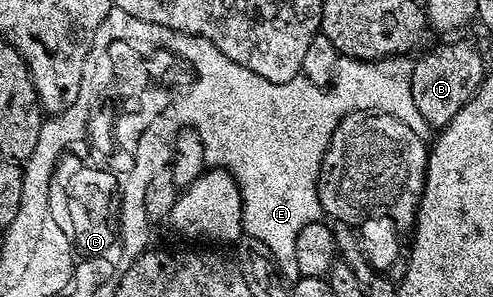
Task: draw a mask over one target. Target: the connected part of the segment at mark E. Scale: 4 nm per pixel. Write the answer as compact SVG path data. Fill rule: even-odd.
M187 44L181 46L184 56L196 63L196 68L200 70L200 81L197 83L197 90L193 90L193 94L189 94L189 98L178 109L171 109L163 115L163 120L166 126L176 131L179 124L177 117L181 114L181 120L186 127L194 130L204 128L205 126L214 126L219 128L219 132L223 132L223 140L225 142L225 170L228 170L231 177L237 181L237 187L241 193L243 200L243 230L246 235L250 234L257 242L262 242L266 246L264 249L267 251L268 257L275 263L276 269L279 271L282 279L289 278L288 280L296 280L301 277L299 272L299 264L295 261L295 240L299 240L299 232L303 232L303 228L307 228L307 224L312 222L322 221L323 211L321 209L321 201L319 200L319 192L317 191L317 177L321 174L321 165L323 164L323 156L329 147L331 136L335 132L335 128L345 118L354 112L365 112L370 109L369 106L369 86L389 86L389 106L387 112L391 116L395 116L395 120L403 120L403 124L407 124L407 128L411 128L411 132L425 136L430 133L431 128L427 124L427 120L423 120L423 116L419 112L419 108L415 104L415 95L411 92L411 72L413 71L414 59L409 56L394 56L392 58L380 58L378 62L361 62L357 58L342 57L337 64L337 73L331 83L326 88L325 86L317 86L314 82L310 82L304 76L292 78L290 82L272 82L258 74L250 74L249 71L243 68L243 64L235 64L235 60L231 60L214 46L208 44L193 44L197 46L188 46ZM249 82L249 106L245 106L245 85Z

